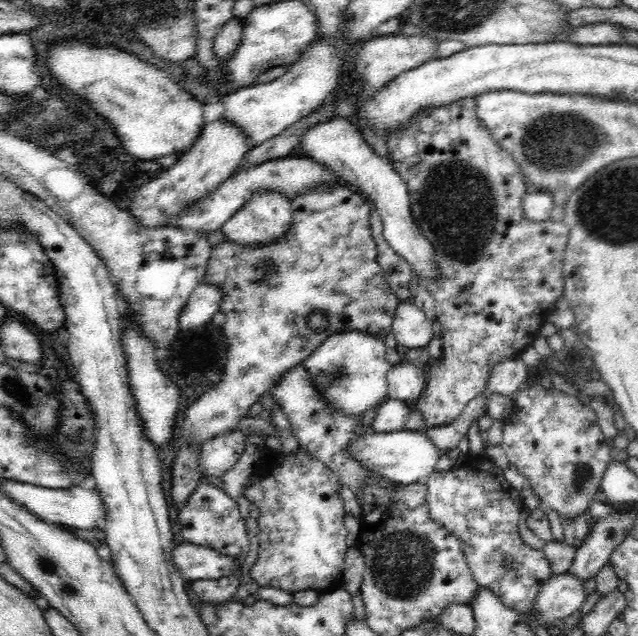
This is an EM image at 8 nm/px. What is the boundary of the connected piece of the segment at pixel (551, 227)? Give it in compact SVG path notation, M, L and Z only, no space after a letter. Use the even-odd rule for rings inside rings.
M467 96L465 99L455 100L447 104L438 111L435 107L419 108L403 126L397 130L387 130L385 132L385 145L387 147L387 161L391 167L401 175L401 179L407 185L411 215L413 221L417 223L417 229L427 238L429 245L433 247L433 261L439 269L439 274L435 278L429 278L426 288L430 292L435 302L436 319L442 326L441 340L442 355L440 361L432 366L427 373L426 384L421 396L417 400L417 408L423 413L425 422L429 427L440 427L453 424L459 414L465 410L469 402L479 396L485 390L485 382L489 376L489 370L493 364L503 362L507 358L518 356L527 346L539 337L539 327L547 321L551 311L555 309L555 302L564 294L564 276L562 273L564 252L569 236L569 226L562 221L532 221L527 219L522 212L522 201L526 196L525 177L521 175L517 163L513 157L505 152L493 140L484 122L477 116L476 99L478 96Z

